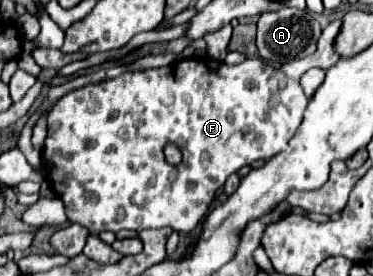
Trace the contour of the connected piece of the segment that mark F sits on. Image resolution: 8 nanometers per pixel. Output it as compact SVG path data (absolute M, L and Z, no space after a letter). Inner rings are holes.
M210 57L202 59L182 59L172 63L170 67L158 67L158 69L146 69L146 71L136 71L136 73L124 73L114 79L100 81L96 85L86 85L80 89L74 89L60 97L56 105L48 113L48 137L44 143L44 157L54 165L54 169L48 173L48 179L52 183L52 189L56 195L64 201L66 205L66 217L72 223L80 223L90 229L90 233L102 233L102 231L120 231L120 229L162 229L162 227L172 227L176 231L192 231L198 227L198 223L206 217L210 203L216 195L216 191L226 183L226 179L242 169L244 165L250 165L260 159L270 159L282 147L292 139L296 129L300 127L304 109L306 109L308 97L304 95L304 89L298 81L288 79L280 69L270 67L262 59L246 59L238 65L226 65L222 61L214 61ZM174 143L182 151L182 163L180 165L170 165L164 159L164 145Z

